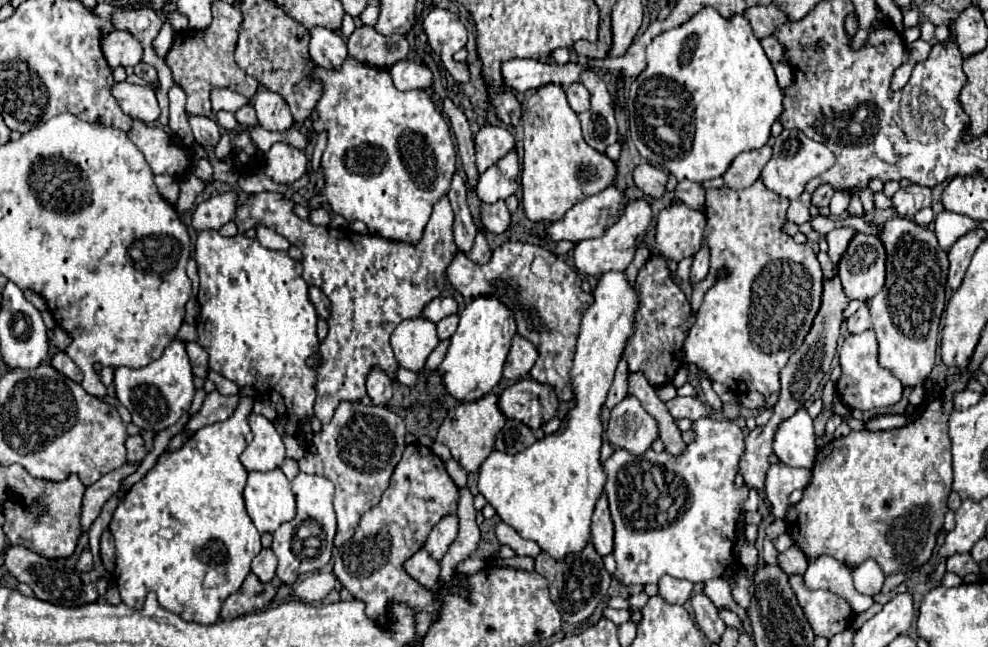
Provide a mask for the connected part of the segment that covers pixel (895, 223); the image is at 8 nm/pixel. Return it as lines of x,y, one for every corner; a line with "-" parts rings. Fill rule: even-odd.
896,216
894,220
884,224
884,232
880,240
886,246
886,286
868,302
870,316
874,322
874,332
878,336
880,356
878,362
892,376
896,376
904,388
910,388
910,404
920,406
924,402
924,382
934,368
936,362
936,342
938,342
938,326
940,316
944,312
946,302
946,272
948,272
948,256
938,246
932,230
918,226
910,218

